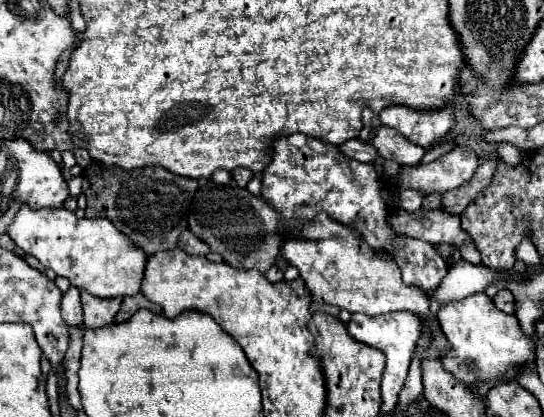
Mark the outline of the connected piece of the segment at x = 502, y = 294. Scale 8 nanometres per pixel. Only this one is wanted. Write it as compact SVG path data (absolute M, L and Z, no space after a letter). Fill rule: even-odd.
M500 290L496 296L494 296L494 304L496 308L500 308L502 312L508 312L508 314L514 314L514 296L510 294L510 290Z

